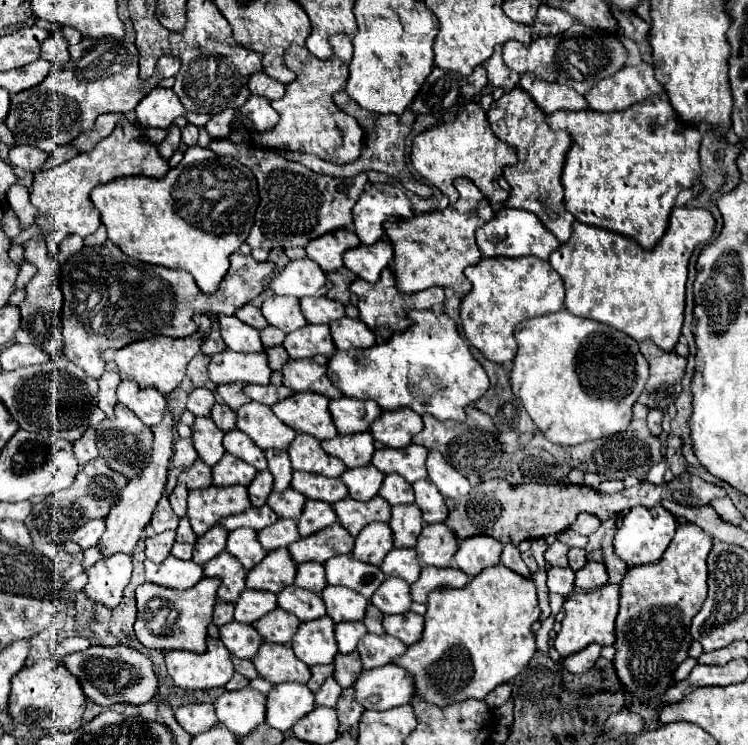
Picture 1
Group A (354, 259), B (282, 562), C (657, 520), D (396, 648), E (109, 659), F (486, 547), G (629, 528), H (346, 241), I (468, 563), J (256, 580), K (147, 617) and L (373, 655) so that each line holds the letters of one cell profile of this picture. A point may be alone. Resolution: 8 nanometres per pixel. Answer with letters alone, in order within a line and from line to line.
A
B J
C G
D L
E
F I
H
K

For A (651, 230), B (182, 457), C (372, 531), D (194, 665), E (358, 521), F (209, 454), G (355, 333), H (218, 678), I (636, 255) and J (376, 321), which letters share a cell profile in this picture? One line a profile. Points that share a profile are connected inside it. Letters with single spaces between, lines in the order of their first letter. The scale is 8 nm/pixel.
A
B
C
D H
E
F
G
I
J

